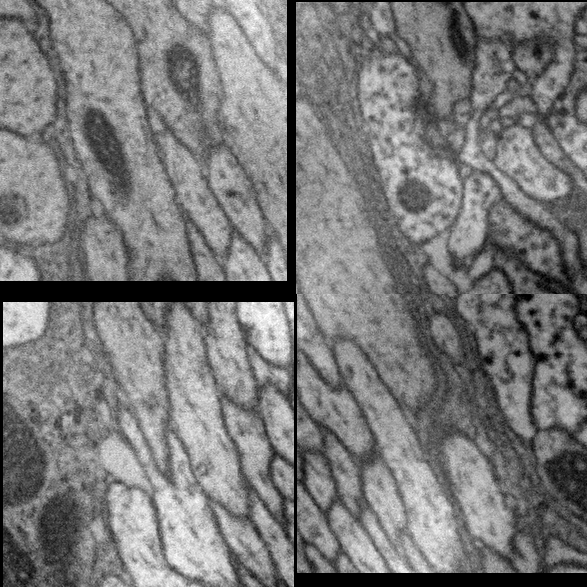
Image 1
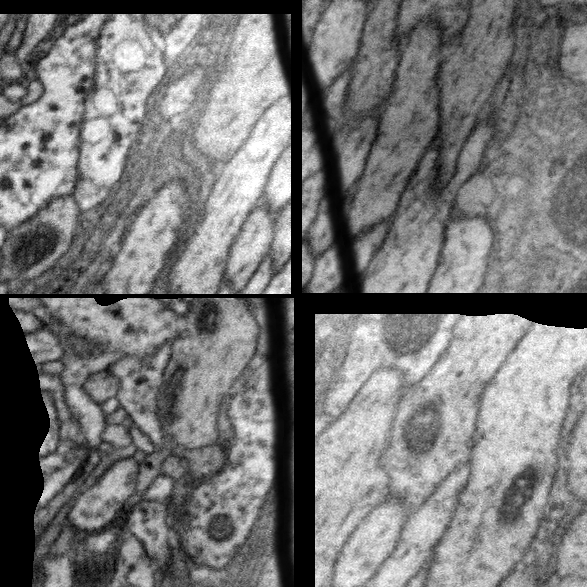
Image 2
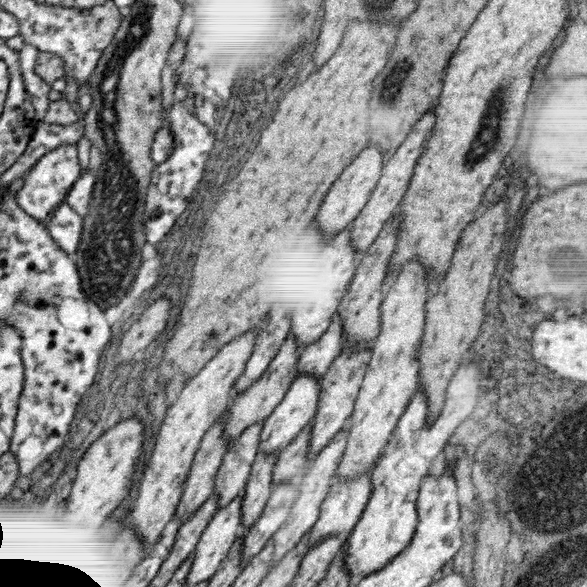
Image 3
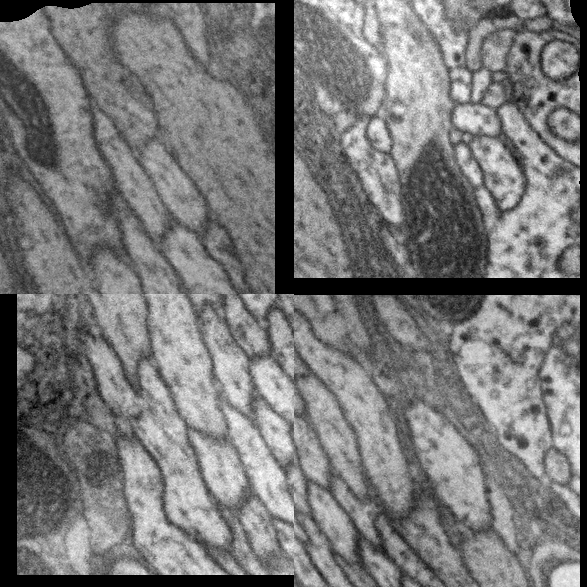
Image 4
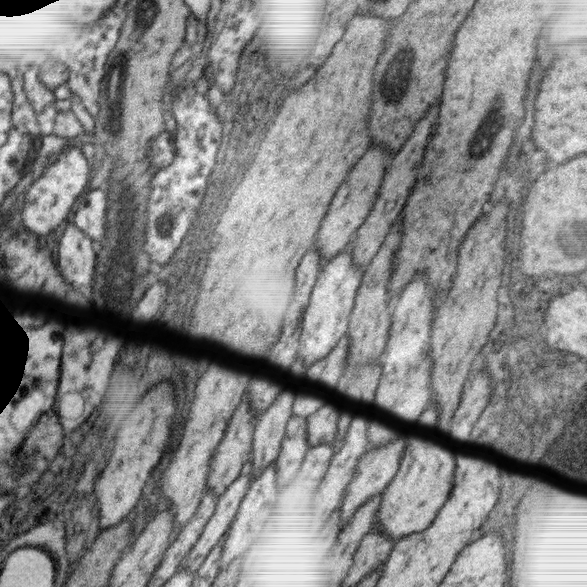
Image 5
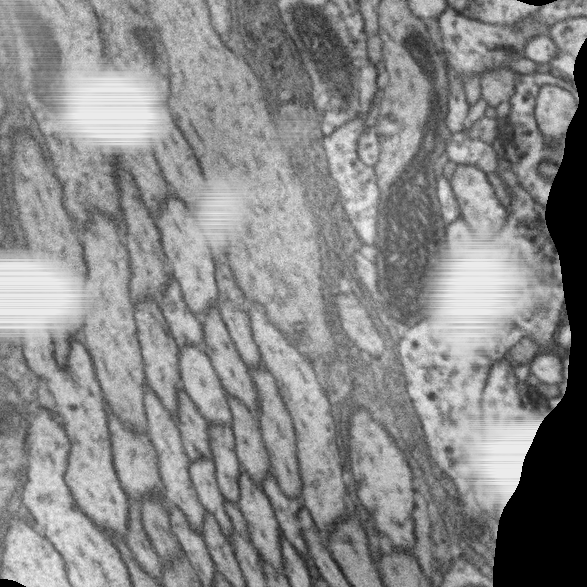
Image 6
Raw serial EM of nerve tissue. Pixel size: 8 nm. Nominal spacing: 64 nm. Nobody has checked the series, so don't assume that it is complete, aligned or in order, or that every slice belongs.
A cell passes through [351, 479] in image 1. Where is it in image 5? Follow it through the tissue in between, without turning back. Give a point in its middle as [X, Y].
[270, 427]

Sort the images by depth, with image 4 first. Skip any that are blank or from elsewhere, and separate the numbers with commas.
4, 6, 3, 5, 2, 1

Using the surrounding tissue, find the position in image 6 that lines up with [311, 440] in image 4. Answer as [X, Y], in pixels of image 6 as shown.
[246, 420]

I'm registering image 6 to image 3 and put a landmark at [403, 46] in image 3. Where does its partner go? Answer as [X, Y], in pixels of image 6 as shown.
[148, 17]

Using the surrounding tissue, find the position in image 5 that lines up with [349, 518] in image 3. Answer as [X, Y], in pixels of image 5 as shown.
[390, 469]

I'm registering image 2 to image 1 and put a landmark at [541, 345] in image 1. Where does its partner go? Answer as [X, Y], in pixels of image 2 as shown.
[75, 110]

